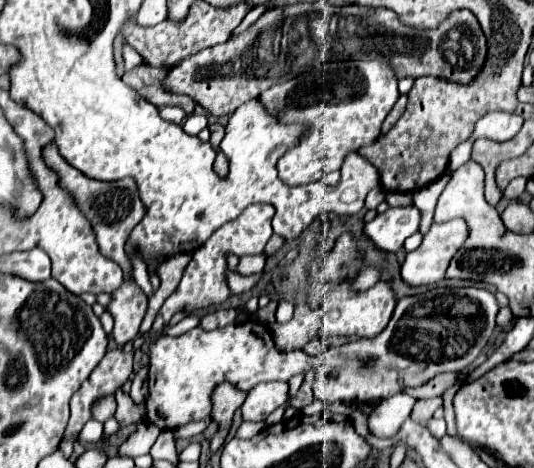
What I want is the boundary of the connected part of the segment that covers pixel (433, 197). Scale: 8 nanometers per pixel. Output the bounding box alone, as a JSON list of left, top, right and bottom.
[414,173,448,235]

